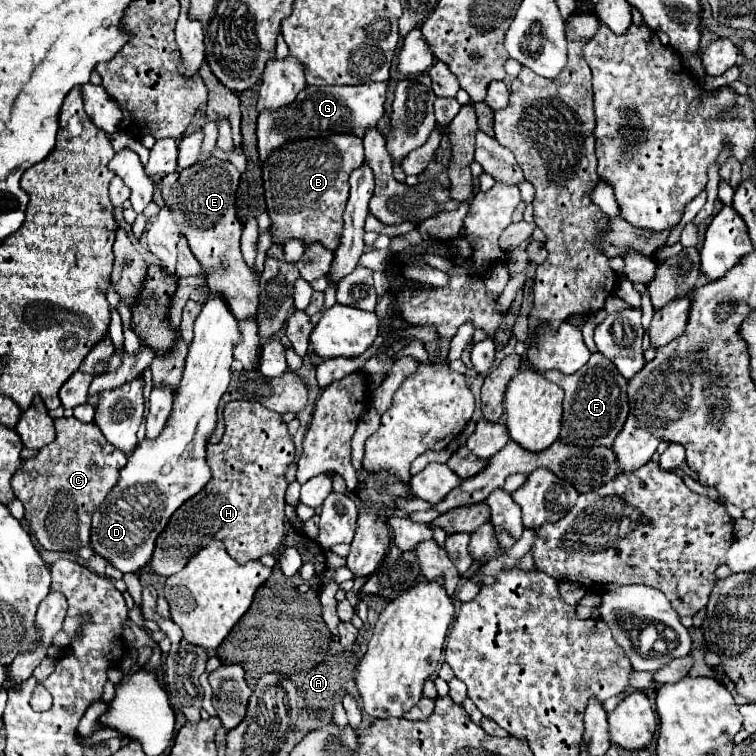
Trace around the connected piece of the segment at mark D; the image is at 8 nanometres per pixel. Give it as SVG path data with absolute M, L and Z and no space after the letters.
M210 294L194 324L194 340L188 346L186 366L166 428L154 442L140 442L128 456L118 484L92 520L92 542L96 554L112 562L120 572L138 572L150 562L154 542L170 516L190 496L198 494L210 480L206 464L206 442L216 426L216 408L230 384L234 348L242 340L236 316L222 294Z

